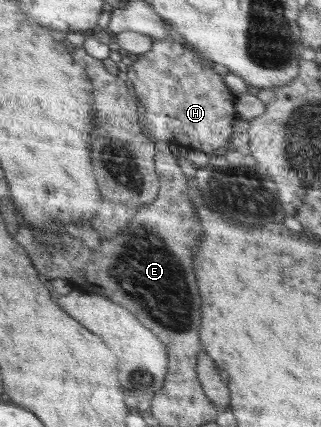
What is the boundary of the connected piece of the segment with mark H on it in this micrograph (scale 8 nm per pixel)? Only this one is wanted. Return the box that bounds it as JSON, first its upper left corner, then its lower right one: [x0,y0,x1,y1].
[127,40,238,154]

